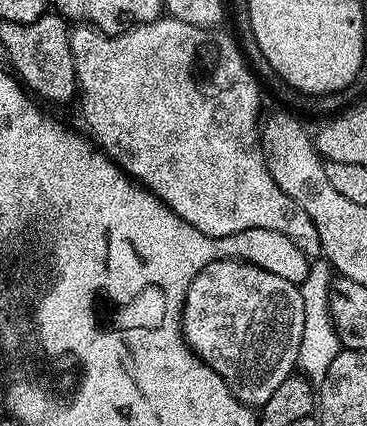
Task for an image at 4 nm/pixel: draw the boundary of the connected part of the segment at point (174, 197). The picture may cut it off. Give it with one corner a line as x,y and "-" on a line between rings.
172,18
153,20
149,24
137,24
134,28
127,29
126,32
116,34
98,32
92,26
74,27
69,33
71,54
75,58
81,112
85,115
90,130
93,131
92,139
132,179
144,185
158,200
162,200
186,226
208,236
234,236
243,230
255,230
256,228
279,230
279,234
287,234
287,238
291,238
291,242
295,242
295,246
299,246
299,250
303,250
303,254
307,254
310,258
320,257
321,242
319,234
315,230
315,222
311,222
311,218
307,214
307,210
303,210
303,206
299,206
287,194
283,194
283,190
279,188
271,174
269,163
265,161
265,152
261,149
261,129
259,127
259,121
263,116
263,111
261,112
262,85
236,39
232,35
220,36
219,33
220,31
217,30
196,28
187,22
179,22

